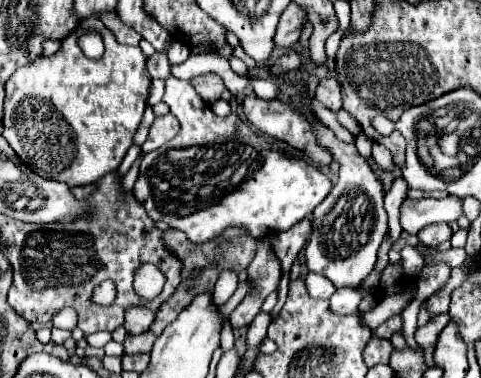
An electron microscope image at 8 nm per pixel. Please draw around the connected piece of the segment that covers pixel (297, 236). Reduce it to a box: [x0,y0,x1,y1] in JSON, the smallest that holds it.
[271,219,311,317]

